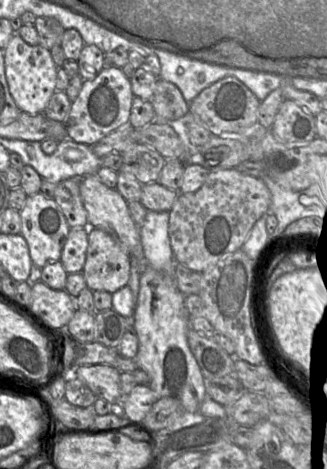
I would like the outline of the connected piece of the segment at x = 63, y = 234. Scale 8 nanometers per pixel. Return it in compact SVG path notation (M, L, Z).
M42 192L28 196L24 207L20 210L20 215L22 221L20 234L29 245L33 264L43 268L48 264L59 261L71 227L55 199L45 196Z

